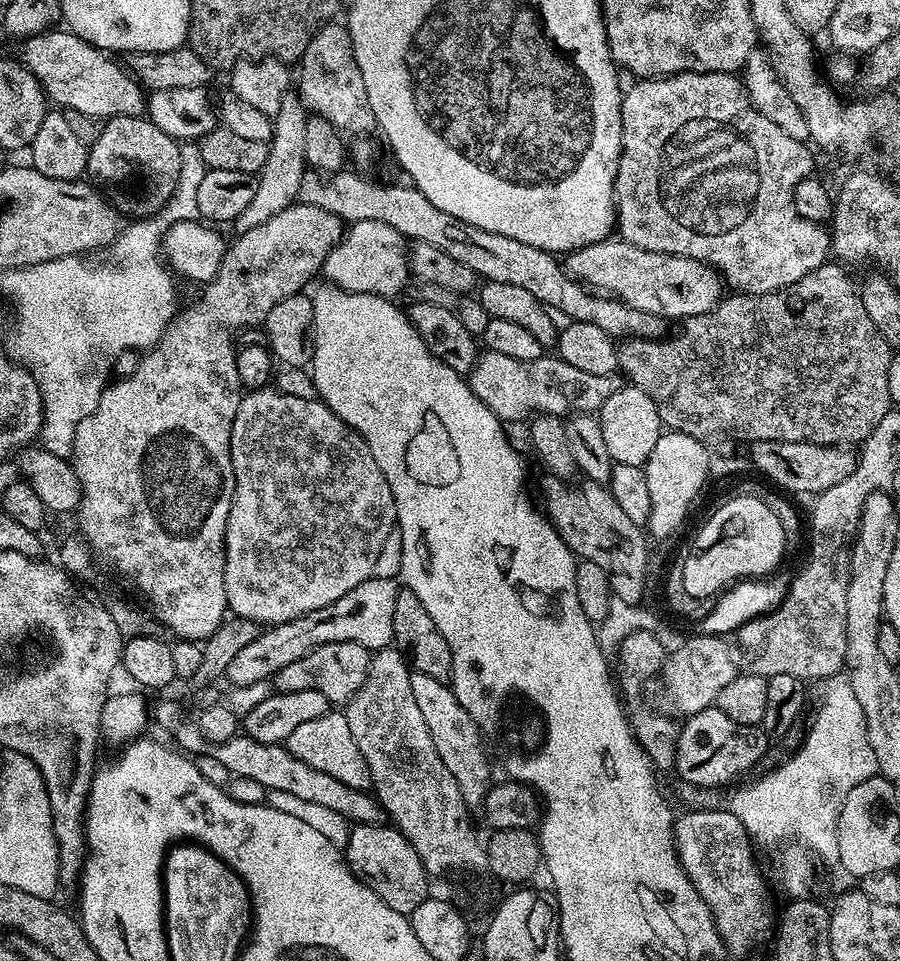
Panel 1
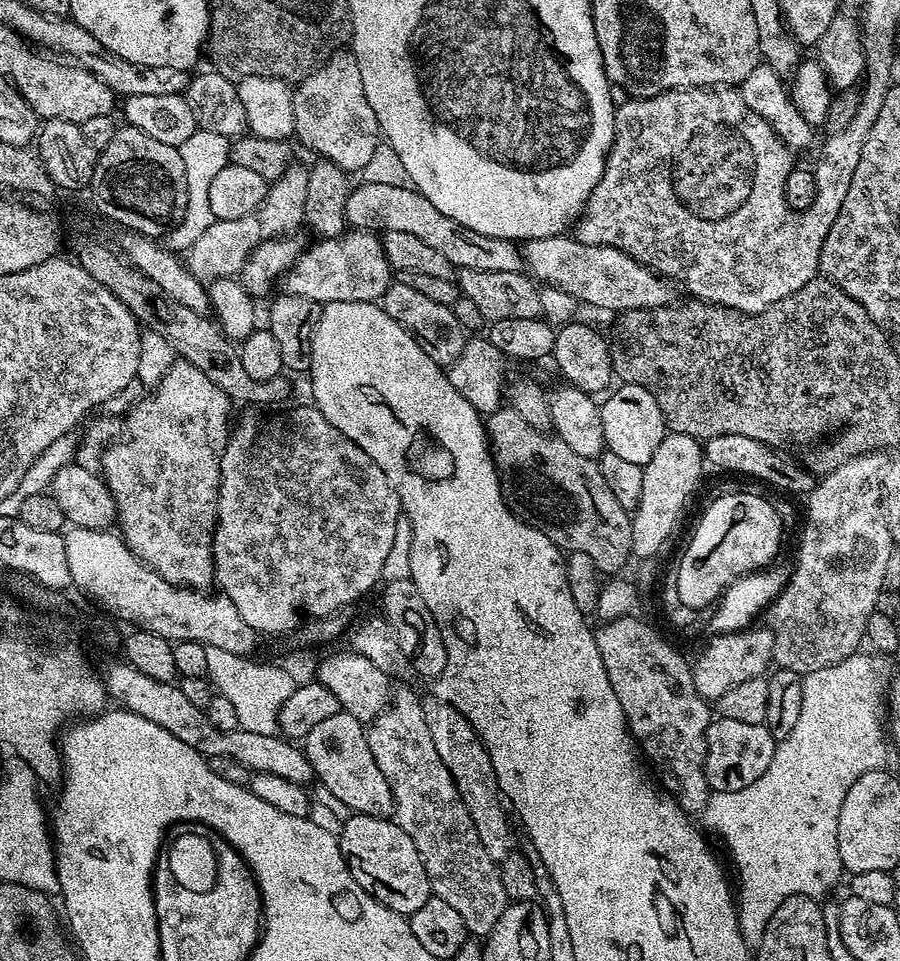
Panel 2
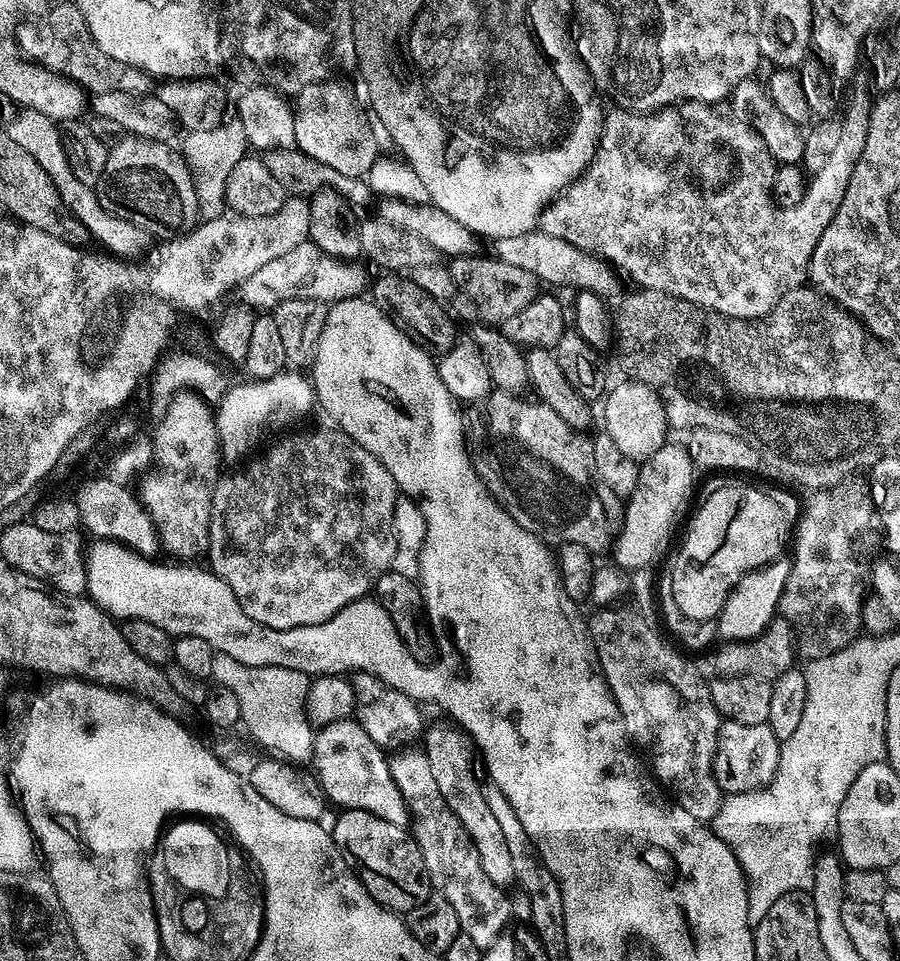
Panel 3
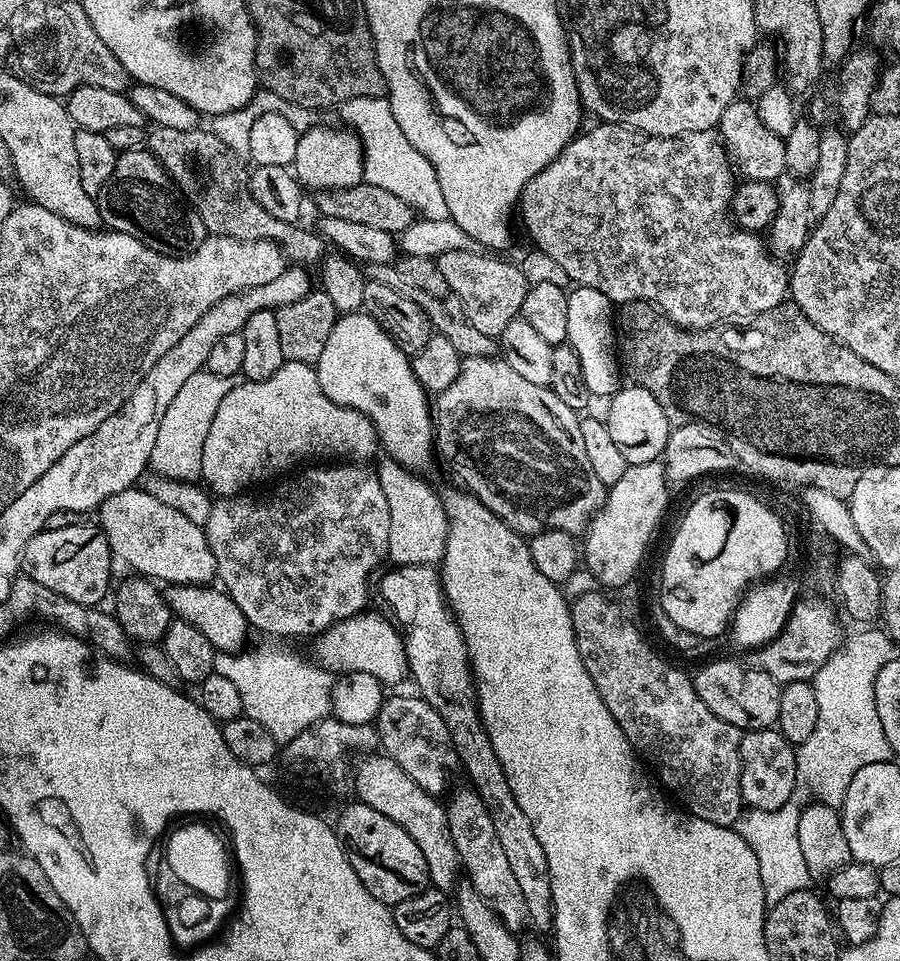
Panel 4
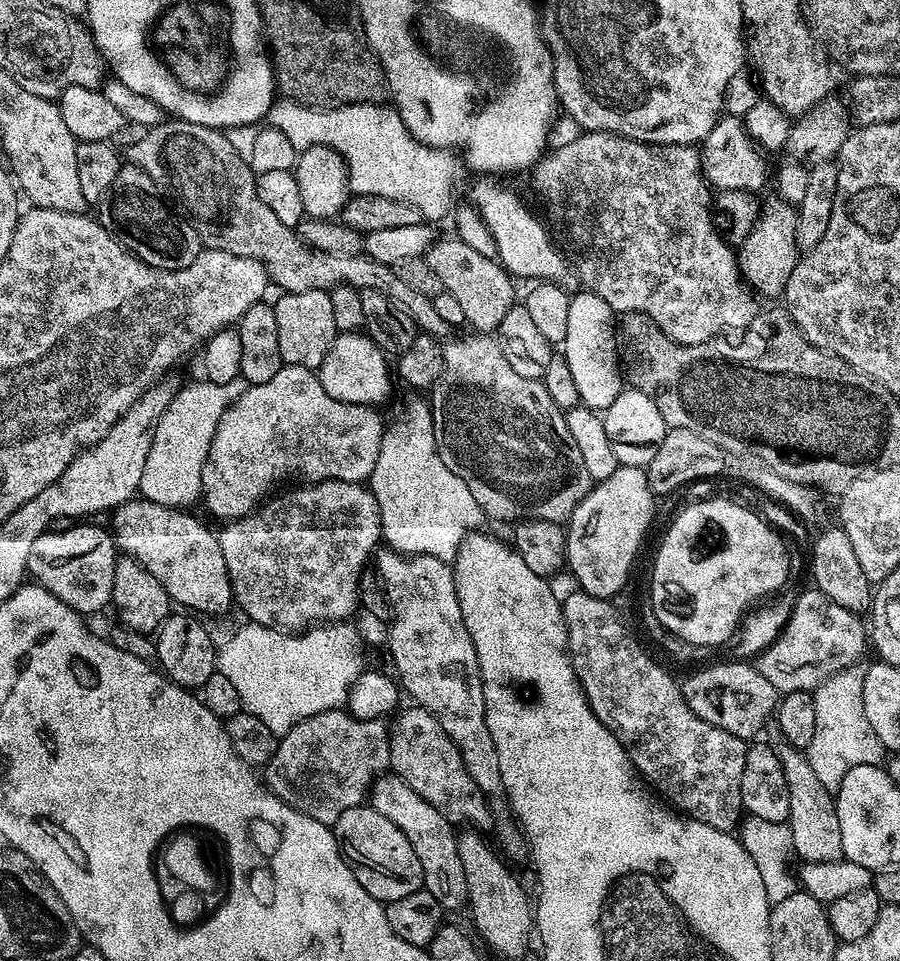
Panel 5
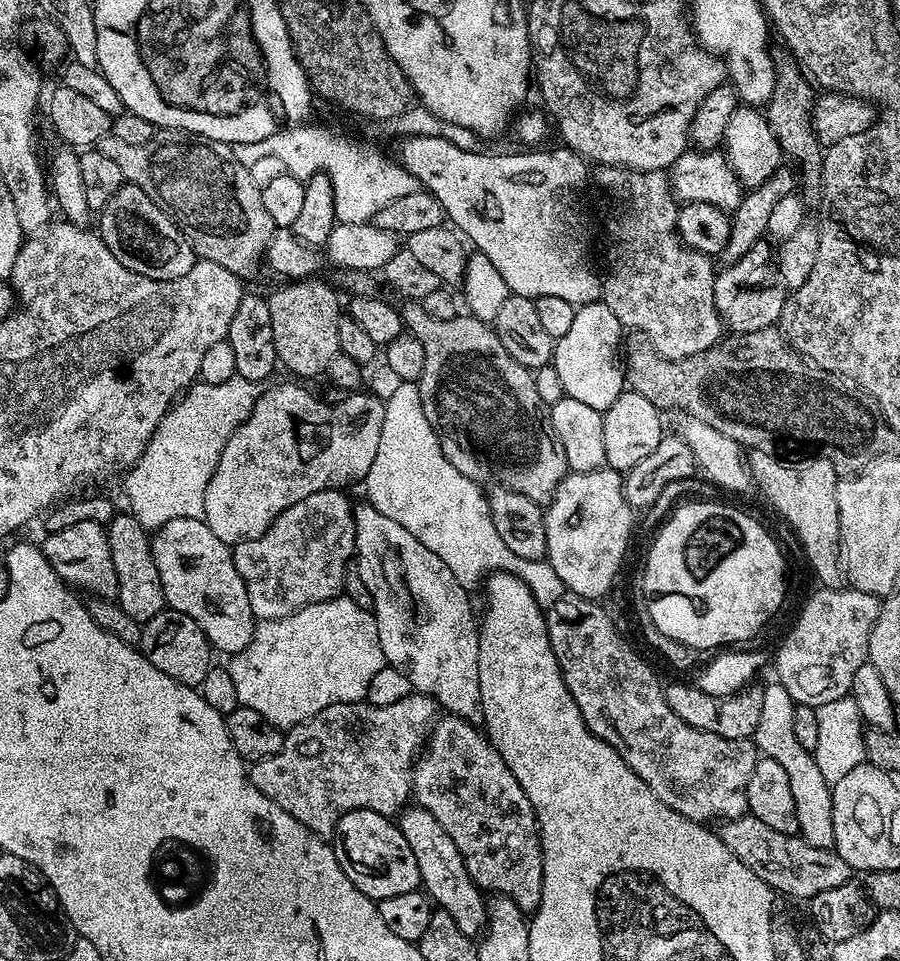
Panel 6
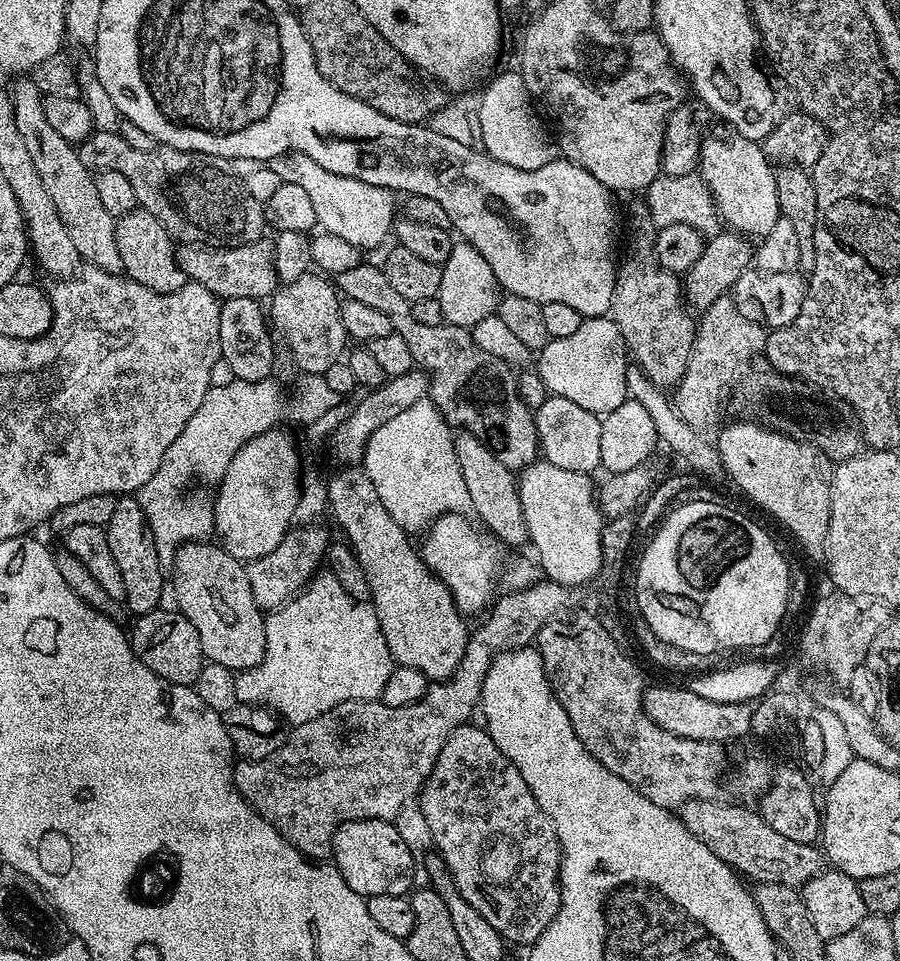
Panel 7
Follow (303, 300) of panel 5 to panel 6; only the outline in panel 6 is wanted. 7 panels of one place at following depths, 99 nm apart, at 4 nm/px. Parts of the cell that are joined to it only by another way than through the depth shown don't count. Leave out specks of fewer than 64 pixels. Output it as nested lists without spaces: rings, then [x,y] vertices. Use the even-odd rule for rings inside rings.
[[[318,278],[284,282],[273,296],[267,297],[270,323],[274,329],[276,359],[281,369],[293,372],[296,376],[292,376],[296,378],[323,377],[330,362],[334,362],[341,355],[338,326],[342,317],[342,300],[340,304],[339,298],[336,297],[337,289],[331,283],[323,284],[316,279]]]

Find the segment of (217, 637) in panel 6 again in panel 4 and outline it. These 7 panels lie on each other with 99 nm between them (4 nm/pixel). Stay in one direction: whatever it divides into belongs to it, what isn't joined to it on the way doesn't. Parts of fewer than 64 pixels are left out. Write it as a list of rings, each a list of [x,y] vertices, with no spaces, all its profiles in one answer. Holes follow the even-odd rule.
[[[133,486],[106,498],[98,509],[98,527],[104,532],[113,557],[132,567],[133,573],[173,585],[211,585],[217,579],[214,554],[203,527],[190,522],[179,510]]]

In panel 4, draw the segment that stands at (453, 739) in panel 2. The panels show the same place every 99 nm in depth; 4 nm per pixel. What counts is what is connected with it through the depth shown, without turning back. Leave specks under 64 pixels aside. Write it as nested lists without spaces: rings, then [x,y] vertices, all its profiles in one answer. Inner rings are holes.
[[[471,786],[458,788],[451,793],[452,801],[447,801],[446,811],[450,826],[450,838],[454,838],[454,846],[460,855],[460,863],[466,873],[467,883],[488,904],[491,904],[498,918],[511,933],[519,933],[521,931],[519,928],[528,924],[526,897],[522,895],[522,886],[518,886],[518,882],[514,878],[514,870],[510,870],[510,861],[506,858],[506,854],[498,842],[494,822],[490,822],[490,814],[486,810],[482,798]]]

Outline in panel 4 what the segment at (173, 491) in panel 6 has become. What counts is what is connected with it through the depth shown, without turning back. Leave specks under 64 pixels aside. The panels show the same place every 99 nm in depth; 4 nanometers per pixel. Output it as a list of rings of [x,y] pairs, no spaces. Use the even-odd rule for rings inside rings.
[[[207,370],[195,372],[186,380],[159,422],[157,441],[151,451],[150,462],[151,469],[157,475],[189,482],[200,476],[202,450],[208,429],[220,402],[233,385],[233,379],[214,375]]]

